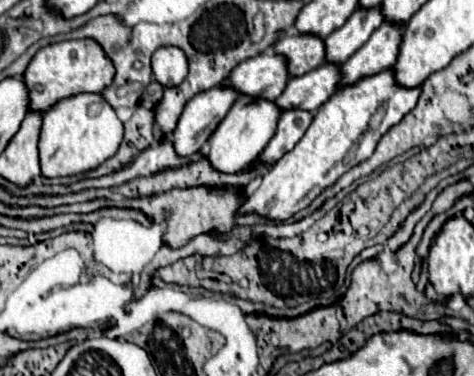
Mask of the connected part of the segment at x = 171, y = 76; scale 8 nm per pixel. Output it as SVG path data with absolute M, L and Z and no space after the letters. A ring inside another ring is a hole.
M175 46L159 48L151 58L151 70L155 82L159 82L163 88L175 88L187 76L187 58Z

